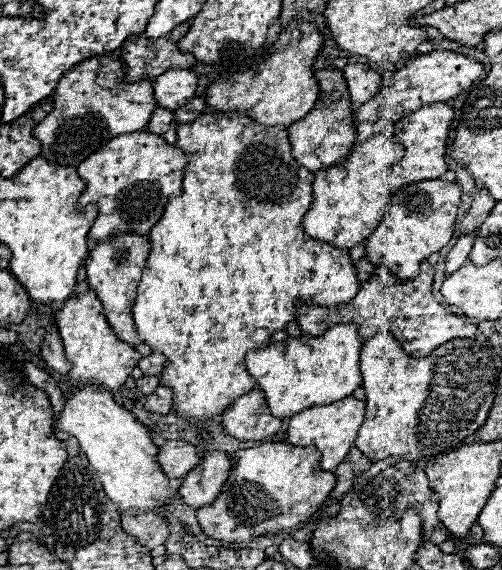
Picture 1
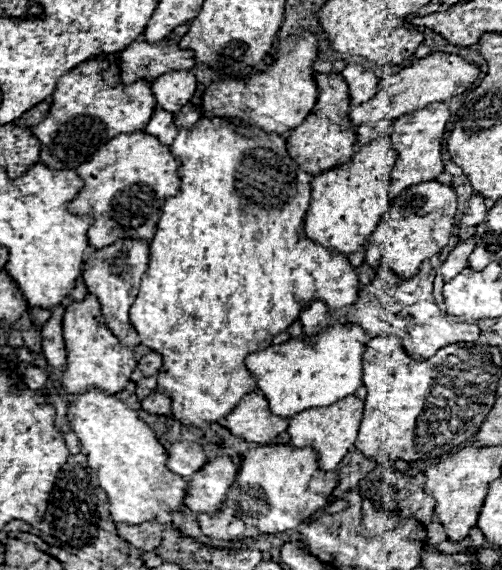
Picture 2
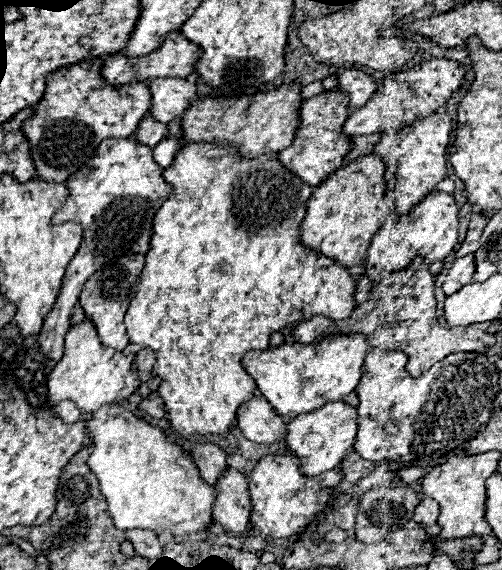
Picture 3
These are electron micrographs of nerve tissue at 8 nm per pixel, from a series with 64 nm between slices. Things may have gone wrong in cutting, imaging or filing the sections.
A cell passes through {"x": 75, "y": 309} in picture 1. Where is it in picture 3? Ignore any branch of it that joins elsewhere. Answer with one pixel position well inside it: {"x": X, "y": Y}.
{"x": 92, "y": 375}

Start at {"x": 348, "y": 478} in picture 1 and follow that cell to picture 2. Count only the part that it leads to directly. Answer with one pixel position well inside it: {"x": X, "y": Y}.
{"x": 356, "y": 466}

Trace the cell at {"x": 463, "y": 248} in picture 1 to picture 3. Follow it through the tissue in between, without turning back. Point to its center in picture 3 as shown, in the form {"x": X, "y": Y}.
{"x": 462, "y": 273}

